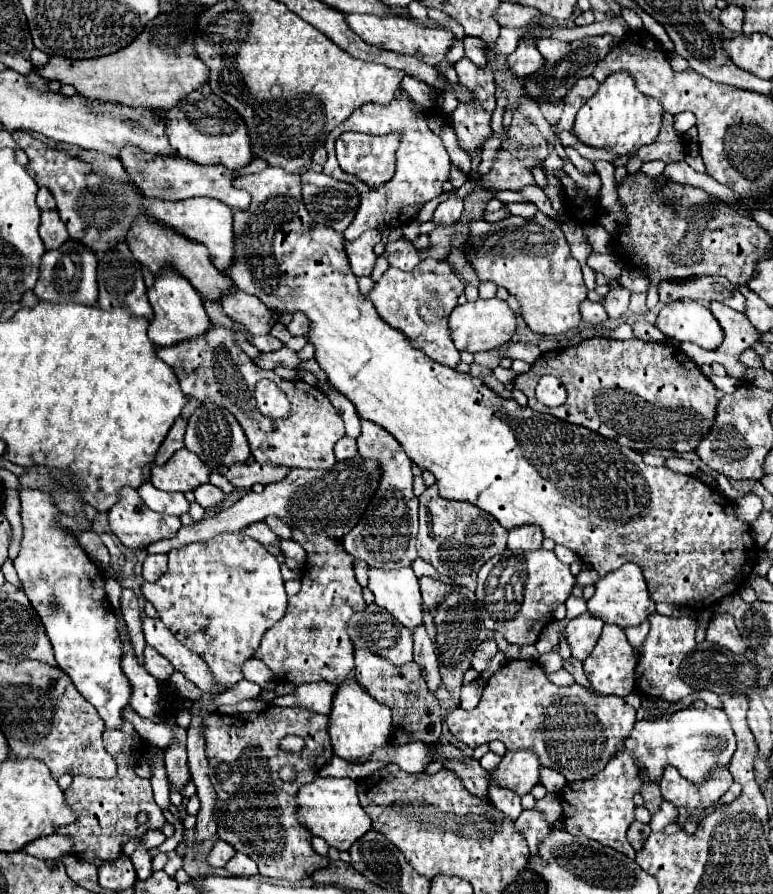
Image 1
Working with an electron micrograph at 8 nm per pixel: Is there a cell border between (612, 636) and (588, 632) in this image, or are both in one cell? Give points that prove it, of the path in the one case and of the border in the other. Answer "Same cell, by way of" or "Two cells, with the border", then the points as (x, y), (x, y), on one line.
Two cells, with the border (582, 662), (593, 652), (601, 636), (603, 625)

